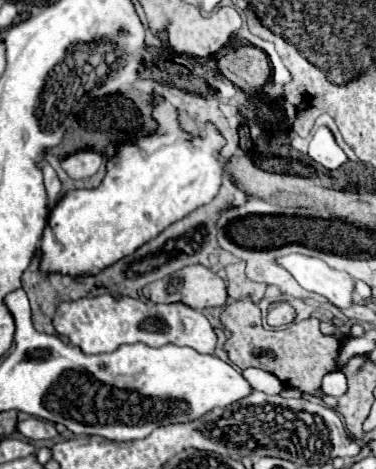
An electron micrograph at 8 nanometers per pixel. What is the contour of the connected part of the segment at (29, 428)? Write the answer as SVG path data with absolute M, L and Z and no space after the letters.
M41 418L21 420L21 422L17 422L17 430L25 438L31 438L31 440L49 440L49 438L57 436L55 426L51 422L47 422L47 420L41 420Z

